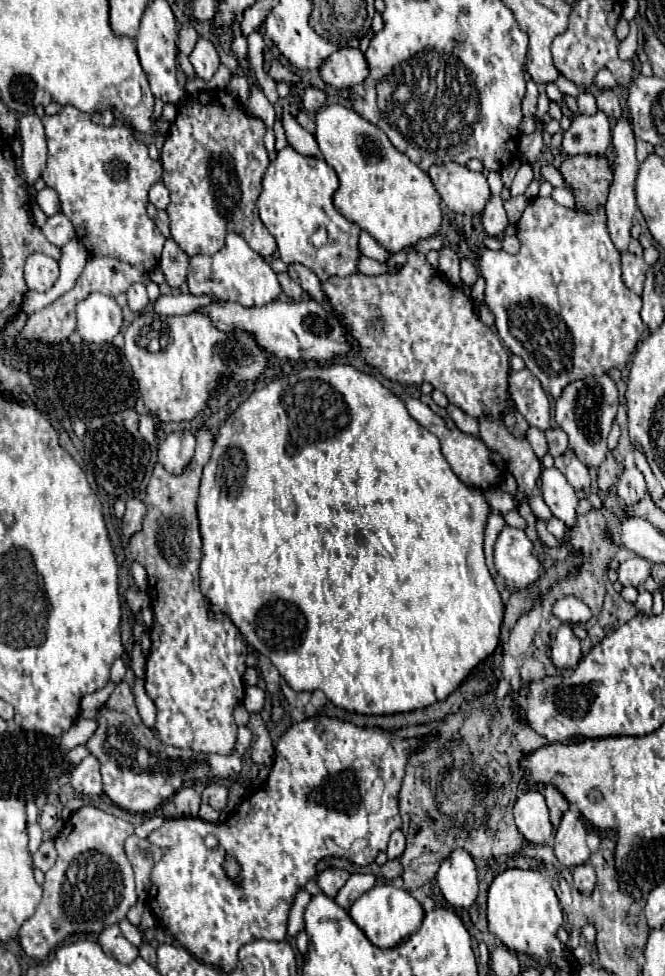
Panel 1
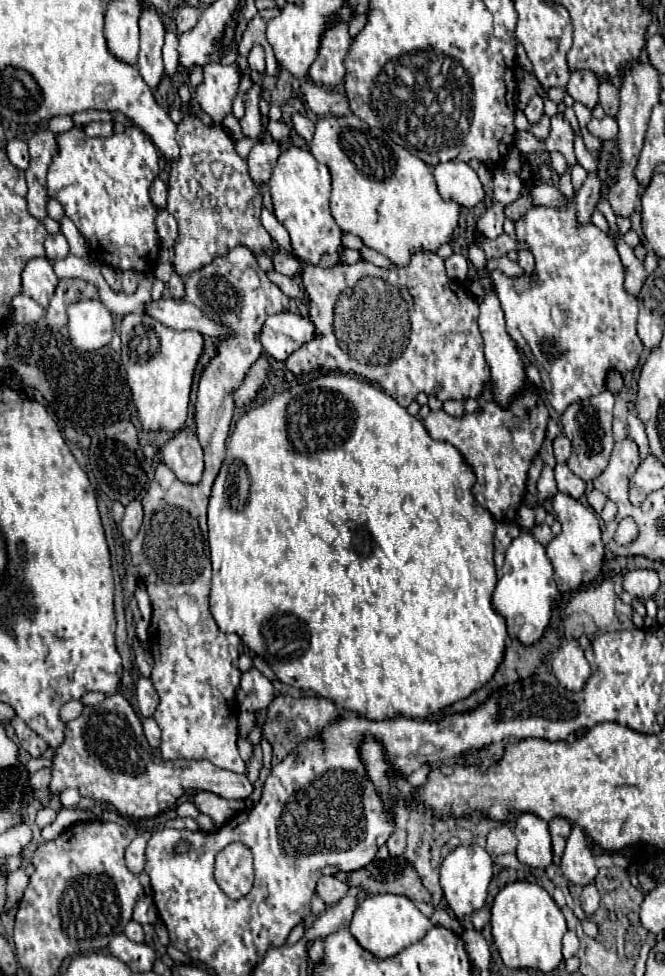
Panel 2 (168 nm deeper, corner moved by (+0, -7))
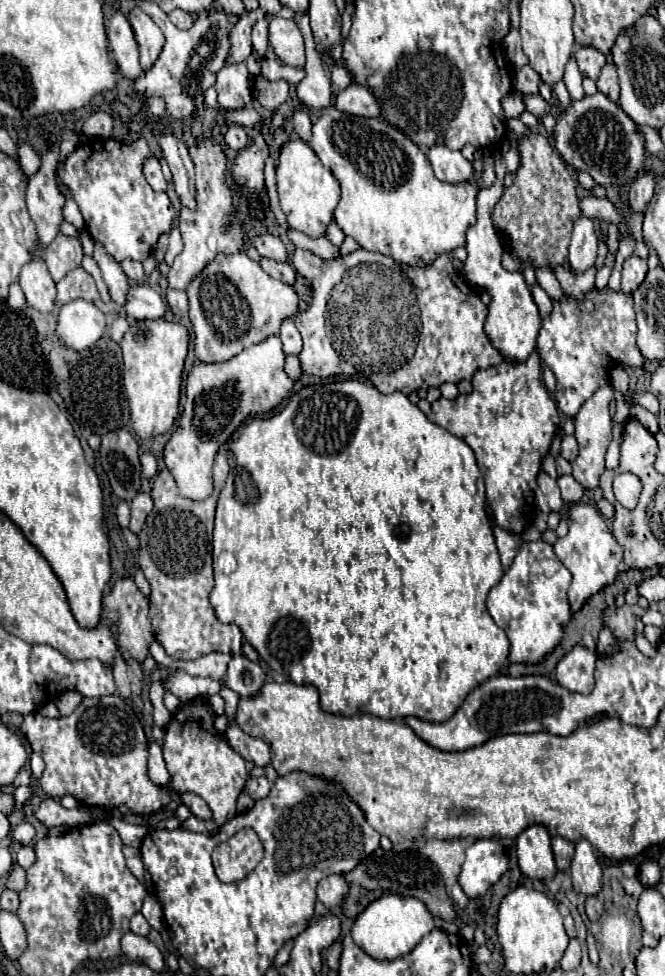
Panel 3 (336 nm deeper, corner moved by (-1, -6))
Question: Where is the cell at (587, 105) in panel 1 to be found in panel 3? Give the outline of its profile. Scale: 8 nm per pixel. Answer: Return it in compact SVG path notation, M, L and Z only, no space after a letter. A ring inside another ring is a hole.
M578 46L576 60L578 60L580 72L592 80L598 78L602 66L606 64L606 56L600 54L600 50L592 50L592 46Z

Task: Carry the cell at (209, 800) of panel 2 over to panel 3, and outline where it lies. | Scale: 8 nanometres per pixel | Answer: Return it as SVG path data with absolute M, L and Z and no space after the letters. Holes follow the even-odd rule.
M184 792L184 794L180 794L180 800L182 800L182 804L186 804L186 806L190 808L190 812L192 812L196 818L202 818L202 820L210 820L210 818L212 818L210 808L206 806L206 802L204 802L198 794Z

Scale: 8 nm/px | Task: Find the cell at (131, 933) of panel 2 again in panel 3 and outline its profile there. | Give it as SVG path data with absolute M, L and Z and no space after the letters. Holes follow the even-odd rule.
M136 912L136 914L130 918L130 930L132 930L134 934L148 936L148 932L150 932L150 924L148 924L146 918L142 916L142 912Z

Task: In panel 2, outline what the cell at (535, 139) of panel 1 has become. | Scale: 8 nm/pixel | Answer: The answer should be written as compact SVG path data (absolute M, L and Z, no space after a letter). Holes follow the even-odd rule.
M535 95L535 97L529 101L529 105L525 107L525 117L527 117L527 121L529 121L531 125L535 125L535 123L543 117L543 99L541 99L539 95Z

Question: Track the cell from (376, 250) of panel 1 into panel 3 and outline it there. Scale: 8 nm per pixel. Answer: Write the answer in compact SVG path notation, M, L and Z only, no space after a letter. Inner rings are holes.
M330 222L328 224L328 228L326 228L326 238L330 240L330 244L332 246L340 246L342 244L342 240L344 240L344 232L338 228L338 224L336 222Z

